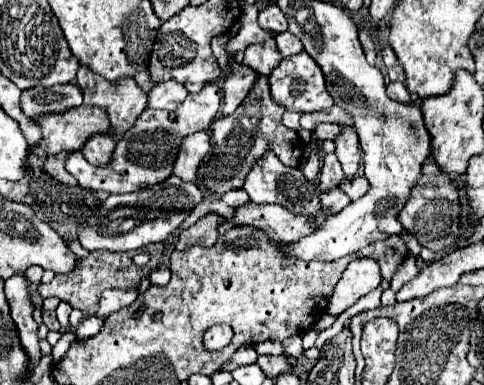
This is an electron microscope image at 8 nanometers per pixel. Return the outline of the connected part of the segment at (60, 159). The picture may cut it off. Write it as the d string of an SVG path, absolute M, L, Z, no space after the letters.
M65 150L65 152L59 152L59 154L55 154L55 156L49 156L47 162L45 162L45 170L47 170L53 178L57 178L59 182L63 182L63 184L67 184L67 186L75 186L75 184L77 184L75 178L73 178L71 174L67 174L67 170L65 170L65 162L67 162L69 156L71 156L71 150Z

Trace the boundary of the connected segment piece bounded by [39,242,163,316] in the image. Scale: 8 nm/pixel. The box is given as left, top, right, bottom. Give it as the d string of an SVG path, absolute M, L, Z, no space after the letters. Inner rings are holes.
M163 242L155 244L155 252L149 252L147 248L135 250L135 252L109 252L109 250L93 250L89 252L89 256L85 258L77 258L77 266L67 272L67 274L59 274L53 282L47 284L39 284L39 294L41 298L59 298L61 302L69 302L73 308L79 308L85 312L85 316L93 316L97 314L99 308L99 298L103 290L137 290L137 286L141 284L143 278L149 278L151 270L155 270L161 262L163 256ZM139 252L147 252L151 256L149 264L145 268L139 268L133 258Z

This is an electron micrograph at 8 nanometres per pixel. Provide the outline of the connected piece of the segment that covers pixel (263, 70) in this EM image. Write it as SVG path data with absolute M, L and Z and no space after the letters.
M275 40L269 42L261 42L261 44L251 44L245 50L245 58L243 64L247 64L249 68L253 68L259 74L269 76L271 70L281 62L281 54L275 46Z

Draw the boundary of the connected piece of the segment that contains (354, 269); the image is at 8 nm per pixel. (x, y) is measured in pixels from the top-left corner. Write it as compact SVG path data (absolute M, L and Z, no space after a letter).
M357 258L349 262L341 280L335 286L331 302L327 306L327 314L339 316L349 306L353 306L361 296L381 286L379 264L371 258Z

